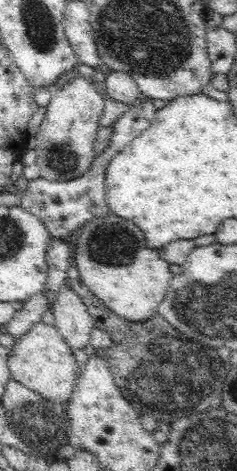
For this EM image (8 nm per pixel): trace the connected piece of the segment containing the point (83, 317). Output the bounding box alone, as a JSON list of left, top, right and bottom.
[54,286,93,352]

